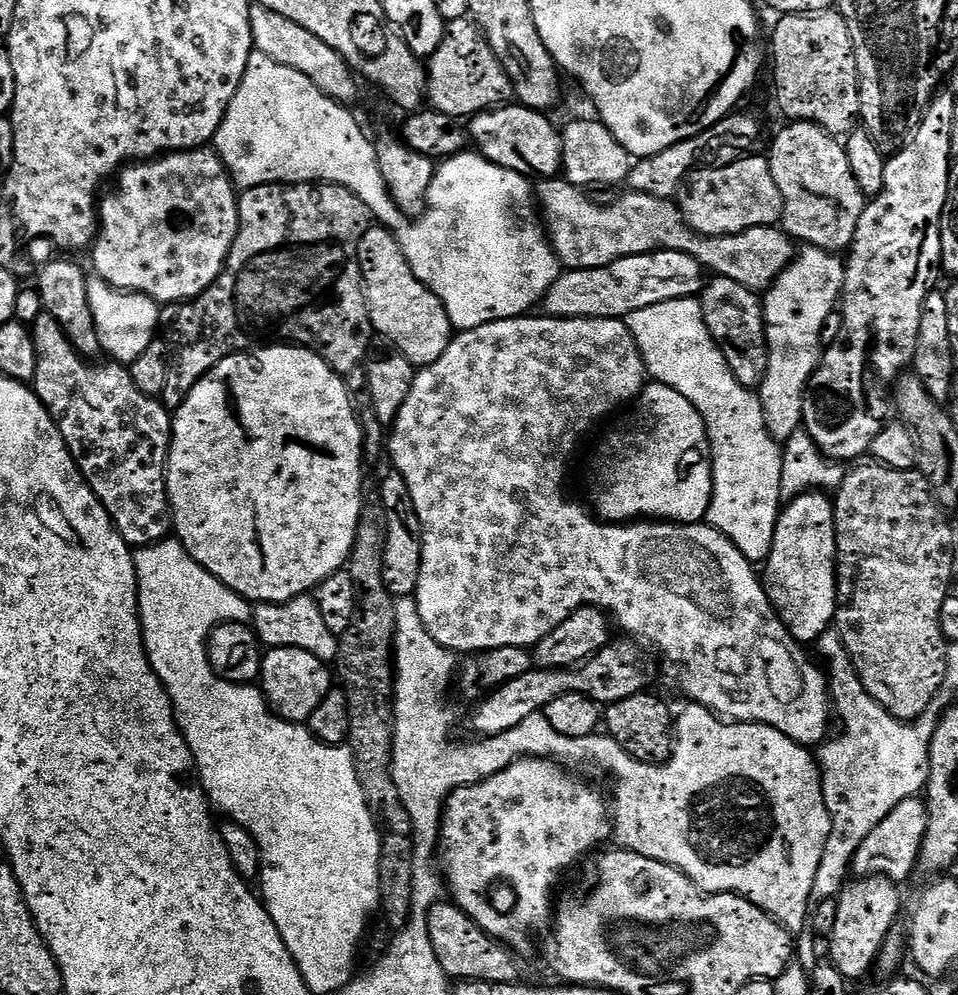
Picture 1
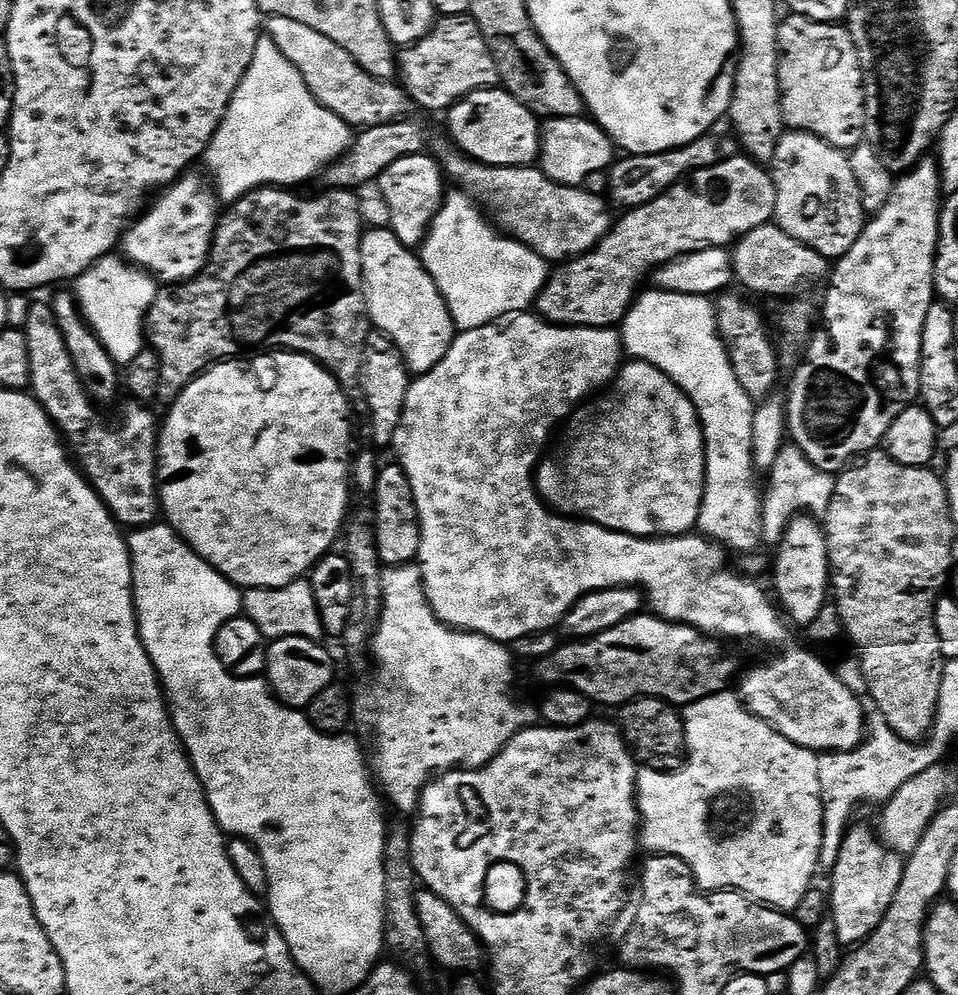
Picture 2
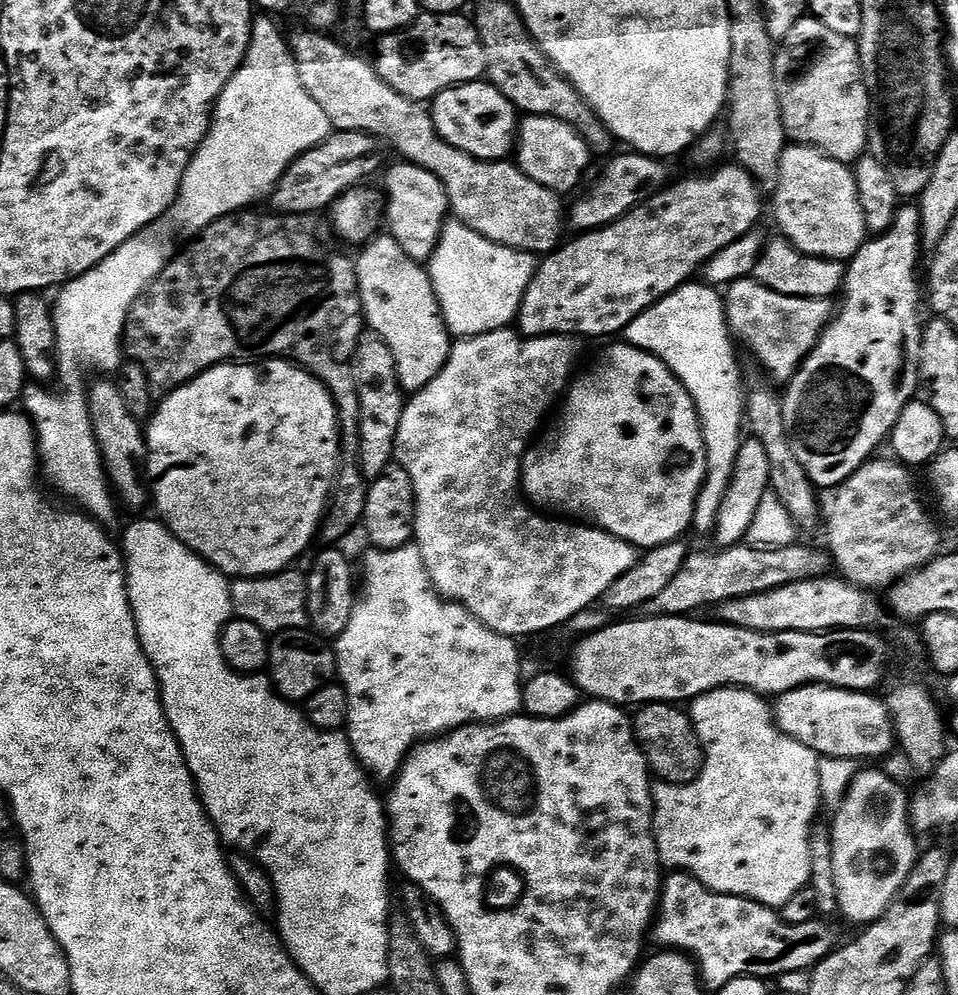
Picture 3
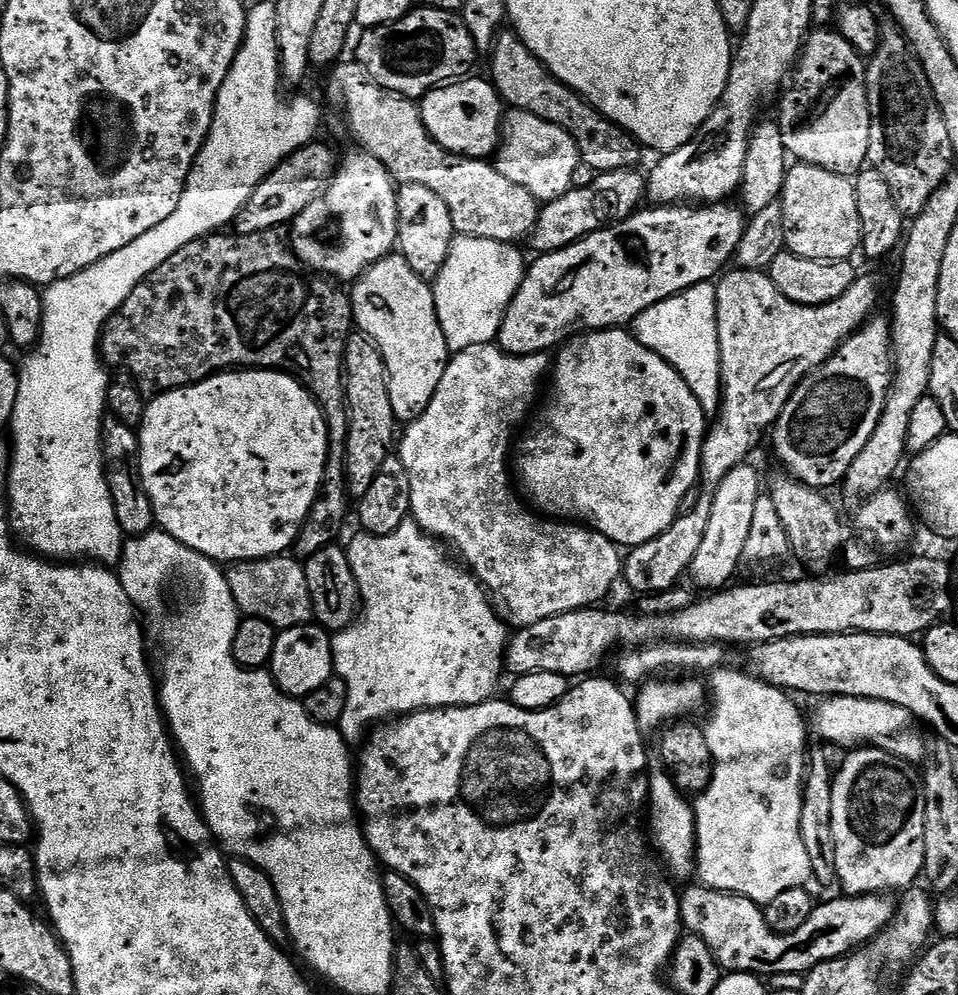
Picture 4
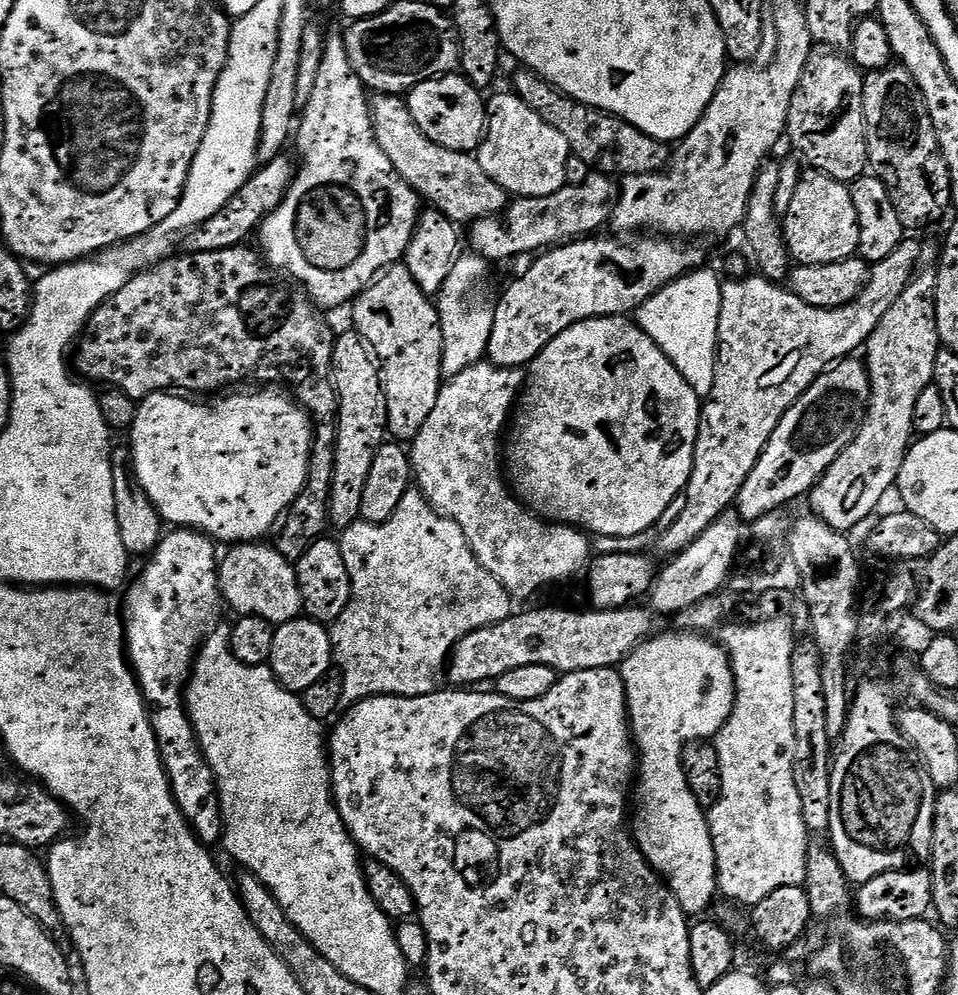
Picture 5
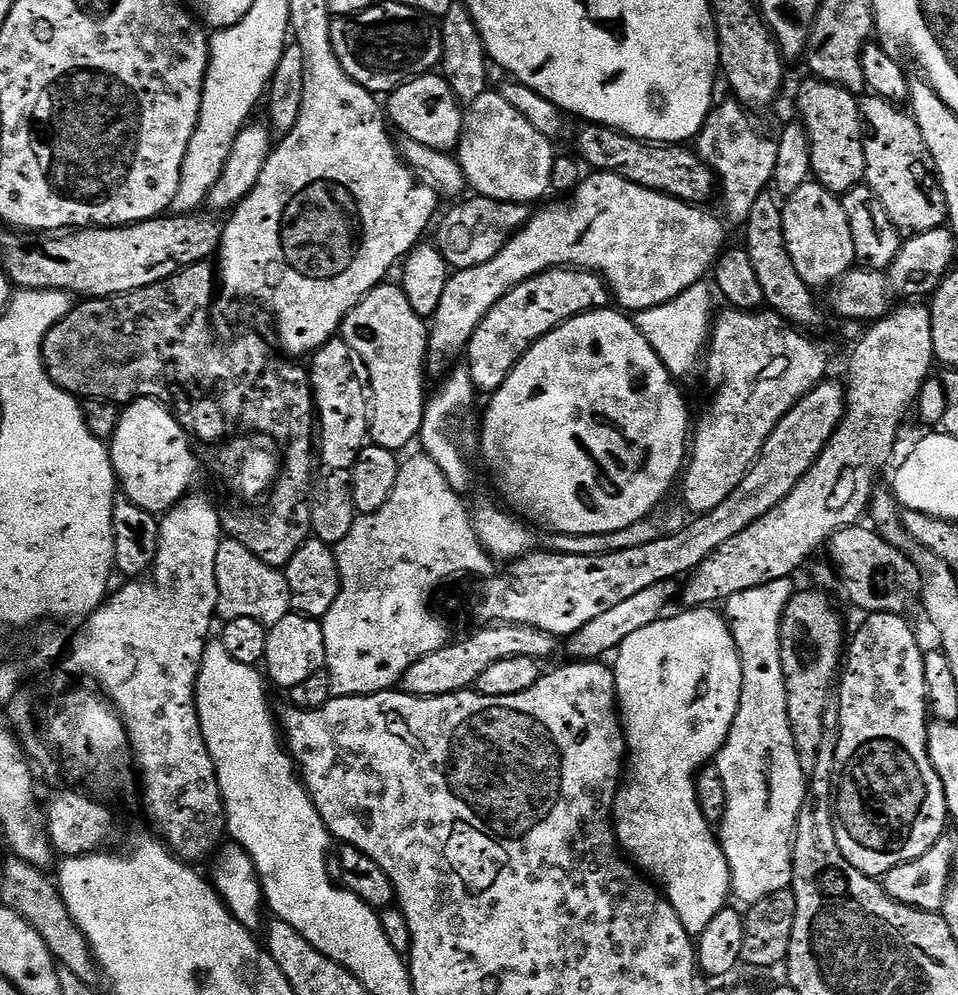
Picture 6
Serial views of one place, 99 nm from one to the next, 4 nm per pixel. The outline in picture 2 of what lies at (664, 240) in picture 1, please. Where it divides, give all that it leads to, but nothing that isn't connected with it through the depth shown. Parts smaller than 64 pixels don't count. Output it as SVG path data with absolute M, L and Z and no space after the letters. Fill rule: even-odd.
M463 154L455 155L443 157L442 168L447 179L451 183L453 180L456 183L453 185L459 186L467 192L477 205L491 217L499 231L511 239L522 242L530 250L534 250L534 254L538 254L543 260L567 262L577 256L584 256L612 229L614 216L608 213L609 205L606 203L605 197L590 194L584 187L554 182L536 166L490 168L487 164L479 164L477 160L470 160ZM775 222L750 230L750 234L736 241L731 253L732 271L738 284L741 284L739 287L749 288L744 290L757 292L760 296L795 297L799 288L816 284L820 279L823 281L830 272L829 257L790 238L790 234L786 234L786 230L782 230Z

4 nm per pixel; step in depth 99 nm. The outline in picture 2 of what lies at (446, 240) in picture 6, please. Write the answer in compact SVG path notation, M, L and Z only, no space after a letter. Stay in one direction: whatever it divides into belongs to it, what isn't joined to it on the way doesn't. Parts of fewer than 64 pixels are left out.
M709 134L690 142L684 148L675 148L669 152L660 152L657 156L629 156L624 160L617 159L613 163L608 176L610 200L620 207L620 210L637 208L670 190L674 185L681 183L689 172L698 168L709 168L737 155L738 144L735 139L719 140L716 134Z

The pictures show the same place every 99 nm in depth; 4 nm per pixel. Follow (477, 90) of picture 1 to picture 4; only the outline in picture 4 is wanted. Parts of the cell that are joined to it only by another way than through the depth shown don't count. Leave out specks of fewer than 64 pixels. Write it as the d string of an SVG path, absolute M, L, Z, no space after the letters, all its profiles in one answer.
M416 6L405 16L398 18L398 22L365 28L359 34L361 36L356 44L355 63L363 66L368 77L378 86L409 98L423 97L425 92L430 92L445 82L455 82L467 77L471 73L468 71L475 66L478 59L476 43L470 30L466 30L463 15L437 8Z

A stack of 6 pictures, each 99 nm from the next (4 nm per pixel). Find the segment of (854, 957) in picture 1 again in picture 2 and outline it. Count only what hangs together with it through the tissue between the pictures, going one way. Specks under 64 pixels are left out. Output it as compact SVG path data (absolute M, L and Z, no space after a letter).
M853 827L844 837L838 862L830 874L830 918L836 924L838 938L844 946L863 944L884 920L890 902L902 882L905 857L887 848L875 831Z

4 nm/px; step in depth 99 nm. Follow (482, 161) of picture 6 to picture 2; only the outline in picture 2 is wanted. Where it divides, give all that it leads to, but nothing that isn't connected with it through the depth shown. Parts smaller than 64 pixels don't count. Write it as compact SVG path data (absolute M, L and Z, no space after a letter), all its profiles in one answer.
M591 118L548 120L540 133L538 167L554 182L580 186L594 171L611 169L614 163L614 145L603 128Z

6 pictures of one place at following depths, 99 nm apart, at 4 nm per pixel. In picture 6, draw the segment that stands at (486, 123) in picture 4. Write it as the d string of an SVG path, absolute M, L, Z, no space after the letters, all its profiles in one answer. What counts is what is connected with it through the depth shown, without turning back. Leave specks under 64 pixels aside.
M443 75L415 76L414 79L407 80L399 88L394 89L387 100L387 119L393 125L396 123L405 132L408 140L433 148L435 152L451 153L459 145L460 136L464 133L466 112Z

